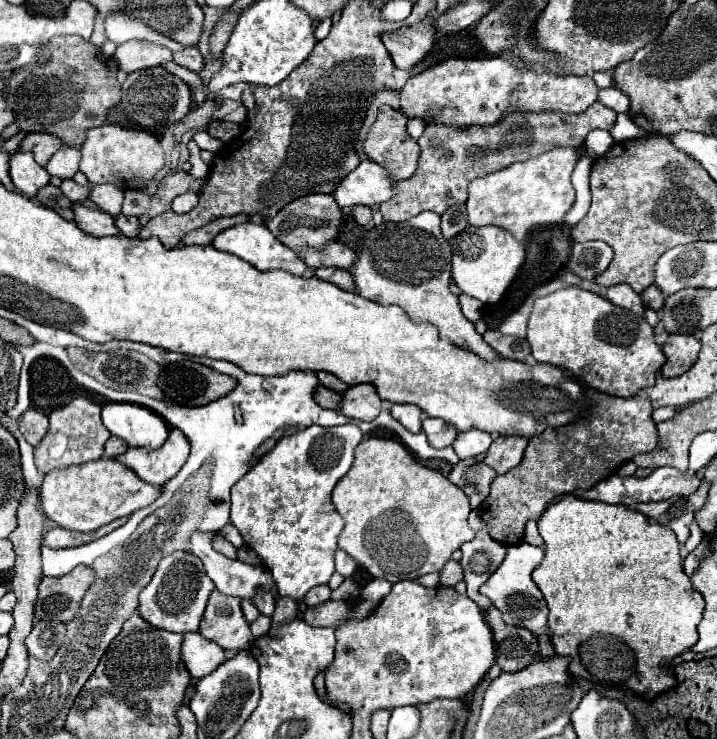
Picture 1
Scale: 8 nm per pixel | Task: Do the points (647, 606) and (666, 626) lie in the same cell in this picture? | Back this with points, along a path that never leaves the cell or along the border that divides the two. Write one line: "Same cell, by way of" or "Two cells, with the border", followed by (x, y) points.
Same cell, by way of (653, 616)

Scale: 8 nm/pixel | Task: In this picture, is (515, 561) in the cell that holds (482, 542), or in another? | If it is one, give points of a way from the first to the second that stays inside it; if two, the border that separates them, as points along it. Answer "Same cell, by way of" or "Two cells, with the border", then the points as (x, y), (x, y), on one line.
Two cells, with the border (493, 606), (491, 600), (481, 595), (479, 590), (481, 585), (493, 576), (493, 573), (495, 573), (503, 559), (505, 559), (508, 546)

